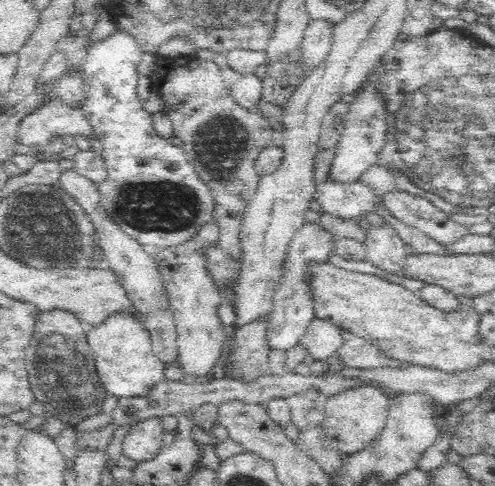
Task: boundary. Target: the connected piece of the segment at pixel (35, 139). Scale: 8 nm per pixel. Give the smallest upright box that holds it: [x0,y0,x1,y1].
[16,78,95,147]

